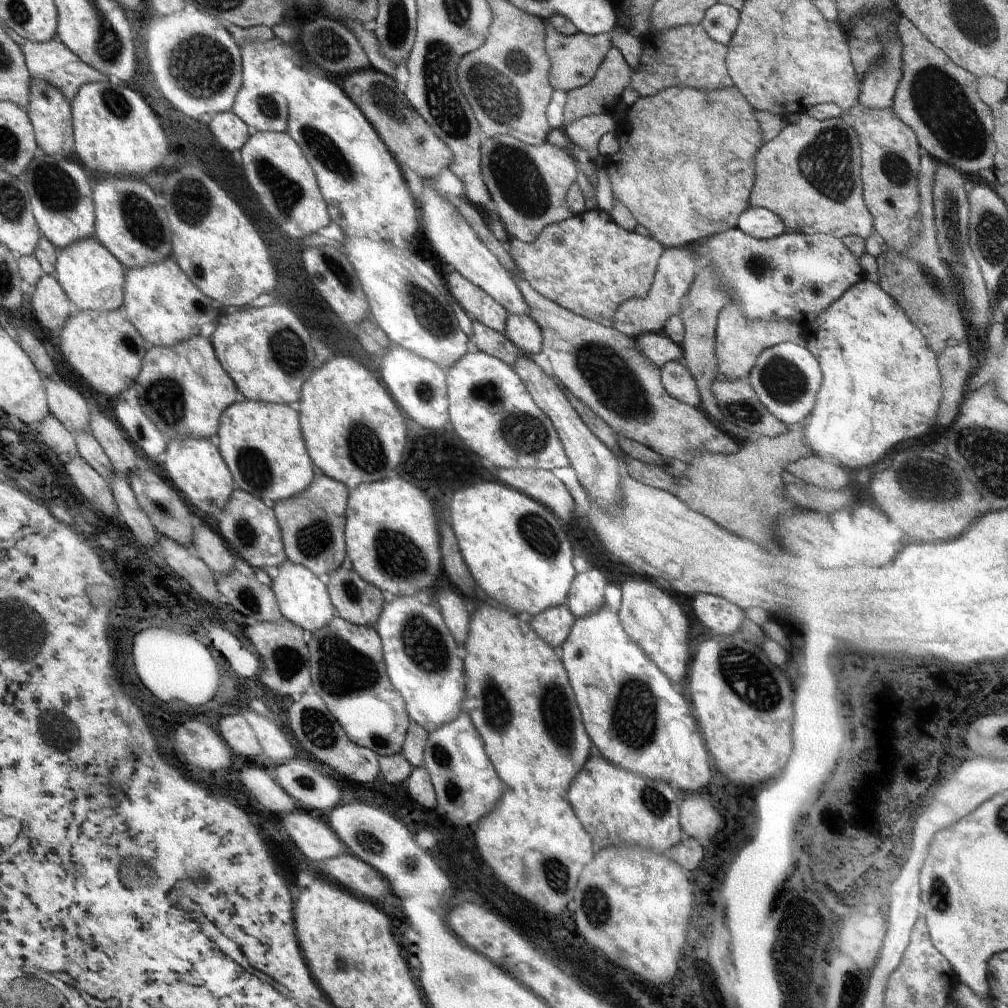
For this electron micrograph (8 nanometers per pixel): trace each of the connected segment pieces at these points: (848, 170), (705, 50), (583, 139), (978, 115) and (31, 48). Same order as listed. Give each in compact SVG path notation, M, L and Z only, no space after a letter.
M806 111L793 116L795 119L789 120L774 140L765 141L759 147L748 206L770 210L782 220L784 226L804 234L824 233L838 239L854 234L862 240L875 236L874 219L863 199L860 140L850 120L846 117L816 120Z
M701 24L668 28L662 32L649 32L640 37L642 54L640 66L634 70L629 87L638 96L654 96L666 88L682 86L696 88L707 93L716 88L735 86L726 68L727 47L712 40Z
M597 114L576 120L570 124L563 132L581 149L581 154L586 154L590 158L598 156L599 142L602 136L614 133L618 121L612 114Z
M906 17L898 18L897 32L902 41L902 78L892 110L916 134L922 149L941 163L965 176L982 168L994 169L995 129L991 108L978 96L978 77L956 66Z
M13 35L13 41L22 50L32 80L46 80L54 88L59 88L66 100L71 103L80 86L84 84L94 84L94 82L108 81L108 76L100 74L95 68L90 68L85 62L82 62L60 38L52 38L50 42L37 43L30 42L18 35Z

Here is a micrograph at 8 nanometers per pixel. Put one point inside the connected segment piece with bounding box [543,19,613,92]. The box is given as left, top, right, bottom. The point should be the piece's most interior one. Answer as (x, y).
(574, 59)

